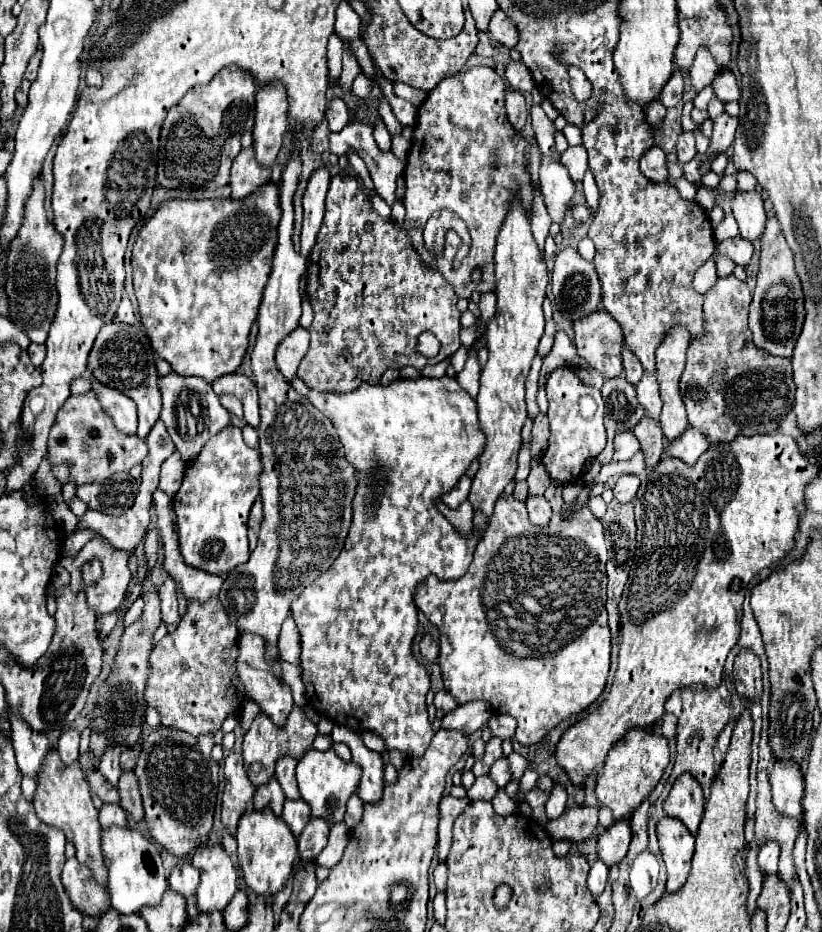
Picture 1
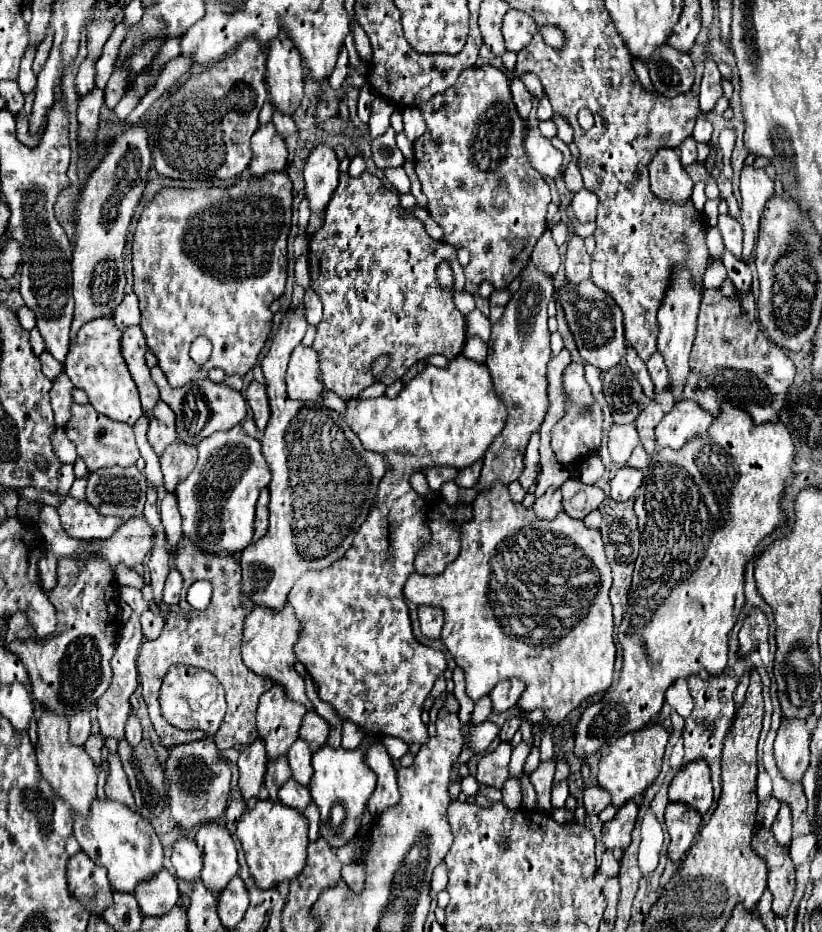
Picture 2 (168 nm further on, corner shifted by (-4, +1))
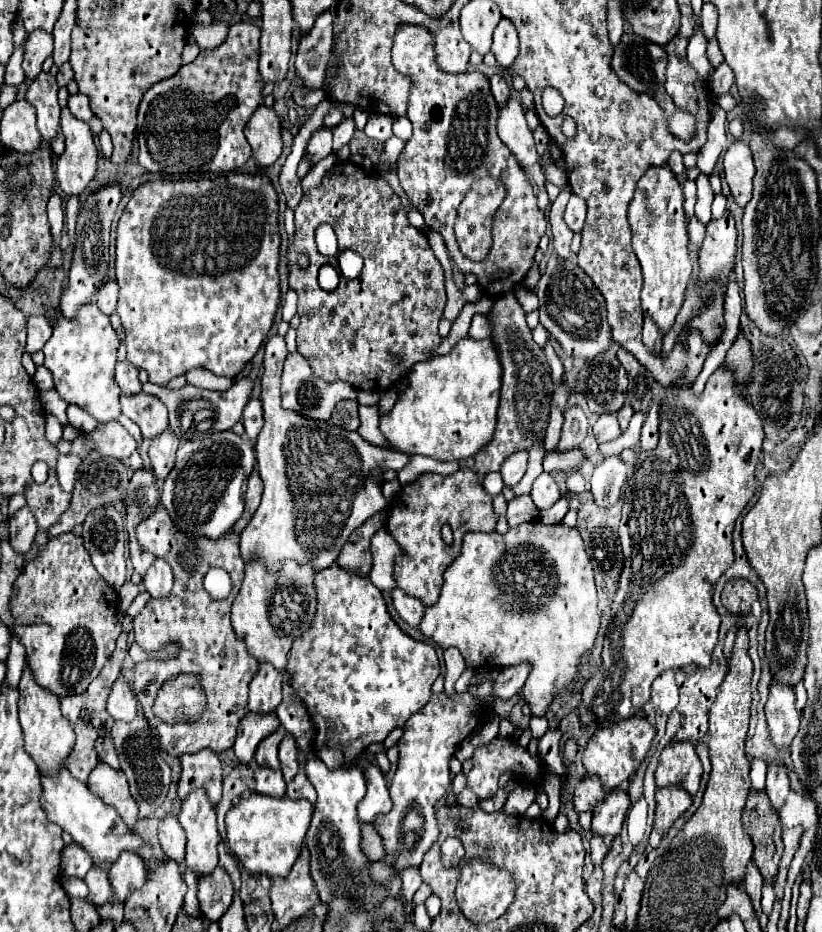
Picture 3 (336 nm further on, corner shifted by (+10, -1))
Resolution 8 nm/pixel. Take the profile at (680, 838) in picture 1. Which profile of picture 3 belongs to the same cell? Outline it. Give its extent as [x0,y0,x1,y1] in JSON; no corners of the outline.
[652,786,692,838]

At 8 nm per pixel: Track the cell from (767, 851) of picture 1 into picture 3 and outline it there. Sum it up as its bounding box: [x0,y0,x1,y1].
[766,764,790,812]

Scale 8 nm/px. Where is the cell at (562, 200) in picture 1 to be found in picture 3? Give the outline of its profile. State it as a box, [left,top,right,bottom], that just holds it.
[498,98,540,168]

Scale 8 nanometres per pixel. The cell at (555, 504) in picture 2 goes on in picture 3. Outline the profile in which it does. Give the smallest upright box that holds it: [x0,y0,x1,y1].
[530,472,560,510]

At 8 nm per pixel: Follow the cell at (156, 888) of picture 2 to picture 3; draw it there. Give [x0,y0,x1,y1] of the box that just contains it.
[108,852,146,902]

